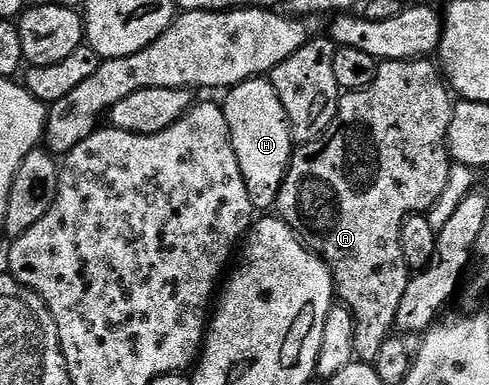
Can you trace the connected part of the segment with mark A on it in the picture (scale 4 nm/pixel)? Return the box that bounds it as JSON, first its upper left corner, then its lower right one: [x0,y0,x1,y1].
[275,60,456,363]

